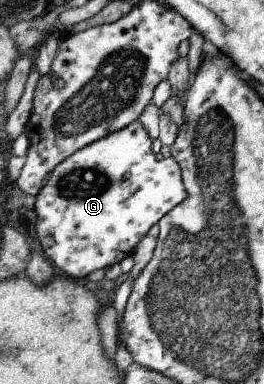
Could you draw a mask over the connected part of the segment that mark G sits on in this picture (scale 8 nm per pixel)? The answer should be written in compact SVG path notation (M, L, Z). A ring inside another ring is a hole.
M132 121L73 152L51 170L50 178L35 196L35 232L41 253L58 270L80 279L92 270L104 270L119 263L131 254L147 230L185 197L178 163L172 157L156 160L150 151L150 142L146 130L138 121Z

